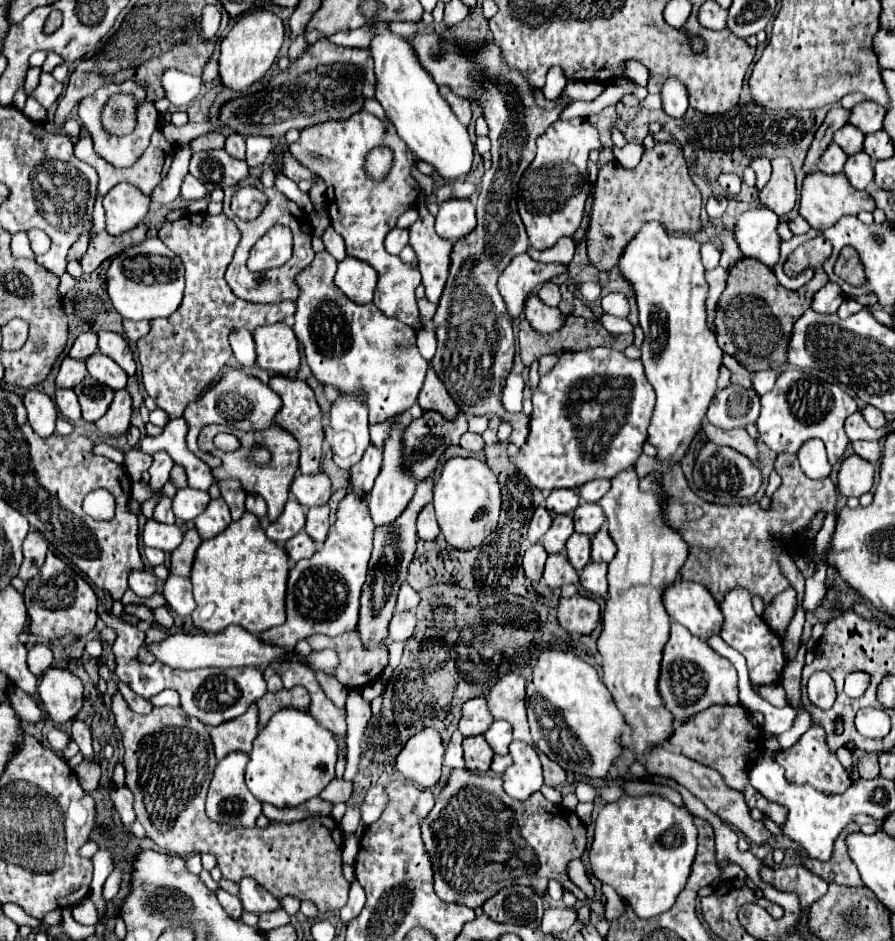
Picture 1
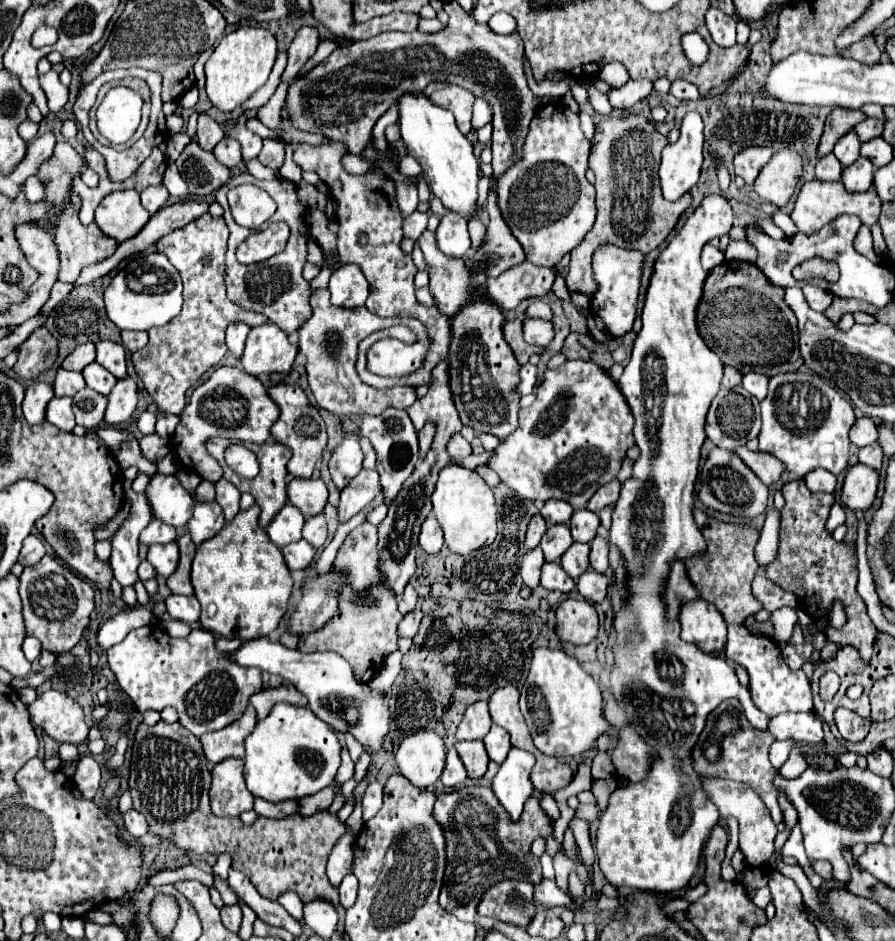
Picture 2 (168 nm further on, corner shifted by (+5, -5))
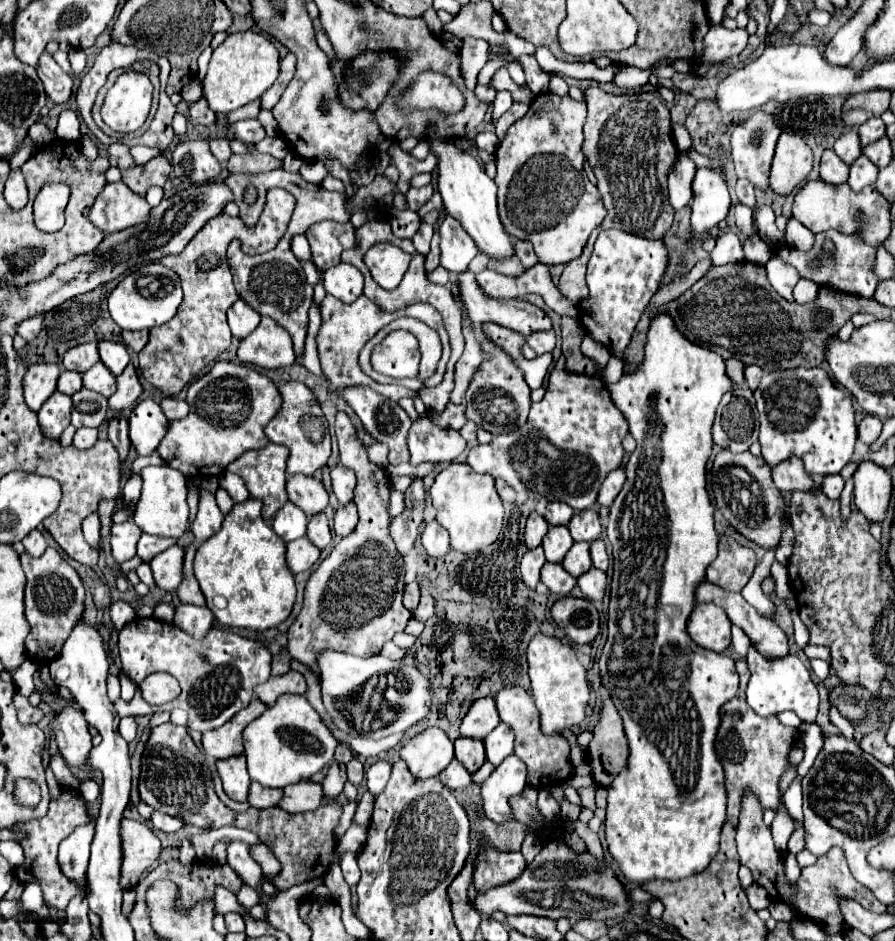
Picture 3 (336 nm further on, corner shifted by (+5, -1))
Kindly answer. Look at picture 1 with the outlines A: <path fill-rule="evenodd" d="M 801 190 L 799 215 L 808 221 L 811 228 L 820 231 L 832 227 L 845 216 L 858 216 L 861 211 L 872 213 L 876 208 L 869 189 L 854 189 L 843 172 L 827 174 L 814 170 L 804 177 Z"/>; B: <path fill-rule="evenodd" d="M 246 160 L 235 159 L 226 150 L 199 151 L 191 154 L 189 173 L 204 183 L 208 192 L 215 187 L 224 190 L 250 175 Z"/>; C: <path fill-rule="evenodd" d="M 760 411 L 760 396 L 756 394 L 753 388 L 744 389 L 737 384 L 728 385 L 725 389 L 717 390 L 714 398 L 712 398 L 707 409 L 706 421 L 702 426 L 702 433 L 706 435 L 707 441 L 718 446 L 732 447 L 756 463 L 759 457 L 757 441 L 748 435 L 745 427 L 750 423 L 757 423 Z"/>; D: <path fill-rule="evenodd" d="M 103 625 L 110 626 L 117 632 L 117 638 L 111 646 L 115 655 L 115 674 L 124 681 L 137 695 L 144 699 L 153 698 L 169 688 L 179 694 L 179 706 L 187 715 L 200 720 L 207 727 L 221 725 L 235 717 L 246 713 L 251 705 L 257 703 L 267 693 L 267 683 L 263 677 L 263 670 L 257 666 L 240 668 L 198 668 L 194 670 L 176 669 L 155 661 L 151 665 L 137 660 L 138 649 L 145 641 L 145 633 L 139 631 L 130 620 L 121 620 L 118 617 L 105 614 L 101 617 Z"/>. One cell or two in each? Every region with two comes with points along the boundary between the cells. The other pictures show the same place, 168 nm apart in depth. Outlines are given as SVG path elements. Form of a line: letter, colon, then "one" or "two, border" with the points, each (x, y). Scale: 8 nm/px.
A: one
B: one
C: two, border (706, 421), (725, 429), (734, 427), (744, 428)
D: one

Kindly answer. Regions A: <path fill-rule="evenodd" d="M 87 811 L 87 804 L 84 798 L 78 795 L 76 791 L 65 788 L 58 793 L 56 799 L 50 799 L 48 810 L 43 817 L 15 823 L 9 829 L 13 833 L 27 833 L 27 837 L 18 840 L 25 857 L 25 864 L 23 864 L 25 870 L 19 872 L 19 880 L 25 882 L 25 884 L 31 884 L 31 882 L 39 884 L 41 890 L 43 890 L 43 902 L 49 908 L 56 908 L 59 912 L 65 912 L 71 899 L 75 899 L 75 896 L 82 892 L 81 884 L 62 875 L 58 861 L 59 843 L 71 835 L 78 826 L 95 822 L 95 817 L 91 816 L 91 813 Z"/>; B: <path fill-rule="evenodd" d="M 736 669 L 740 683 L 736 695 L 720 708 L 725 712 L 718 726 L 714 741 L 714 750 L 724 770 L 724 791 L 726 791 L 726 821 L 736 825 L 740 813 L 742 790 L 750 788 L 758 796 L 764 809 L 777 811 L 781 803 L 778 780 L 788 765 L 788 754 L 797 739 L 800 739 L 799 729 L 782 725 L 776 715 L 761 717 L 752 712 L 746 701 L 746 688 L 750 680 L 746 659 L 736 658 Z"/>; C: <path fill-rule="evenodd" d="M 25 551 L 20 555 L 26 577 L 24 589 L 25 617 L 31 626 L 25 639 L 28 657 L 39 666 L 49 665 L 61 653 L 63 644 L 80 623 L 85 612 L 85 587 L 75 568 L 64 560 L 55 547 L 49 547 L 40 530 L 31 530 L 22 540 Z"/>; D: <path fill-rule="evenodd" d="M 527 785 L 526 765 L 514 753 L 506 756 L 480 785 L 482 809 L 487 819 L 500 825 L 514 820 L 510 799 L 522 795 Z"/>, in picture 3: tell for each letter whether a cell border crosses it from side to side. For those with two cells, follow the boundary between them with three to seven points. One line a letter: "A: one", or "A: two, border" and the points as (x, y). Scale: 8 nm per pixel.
A: one
B: one
C: two, border (48, 546), (37, 556), (31, 555), (26, 551), (24, 552)
D: one

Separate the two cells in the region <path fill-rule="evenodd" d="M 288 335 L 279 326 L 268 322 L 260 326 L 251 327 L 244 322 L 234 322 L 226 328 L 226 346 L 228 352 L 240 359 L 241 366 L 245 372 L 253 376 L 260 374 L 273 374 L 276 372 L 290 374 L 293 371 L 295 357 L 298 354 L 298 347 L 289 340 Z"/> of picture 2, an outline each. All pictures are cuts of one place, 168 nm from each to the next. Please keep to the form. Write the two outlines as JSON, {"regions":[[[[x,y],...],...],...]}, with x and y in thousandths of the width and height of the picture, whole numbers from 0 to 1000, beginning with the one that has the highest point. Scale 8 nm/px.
{"regions":[[[[304,342],[280,348],[268,382],[272,393],[286,401],[308,395],[323,399],[323,393],[328,393],[333,369],[321,358],[320,353]]],[[[273,342],[256,344],[256,348],[253,349],[253,368],[255,368],[255,374],[269,382],[279,351],[280,346],[273,344]]]]}

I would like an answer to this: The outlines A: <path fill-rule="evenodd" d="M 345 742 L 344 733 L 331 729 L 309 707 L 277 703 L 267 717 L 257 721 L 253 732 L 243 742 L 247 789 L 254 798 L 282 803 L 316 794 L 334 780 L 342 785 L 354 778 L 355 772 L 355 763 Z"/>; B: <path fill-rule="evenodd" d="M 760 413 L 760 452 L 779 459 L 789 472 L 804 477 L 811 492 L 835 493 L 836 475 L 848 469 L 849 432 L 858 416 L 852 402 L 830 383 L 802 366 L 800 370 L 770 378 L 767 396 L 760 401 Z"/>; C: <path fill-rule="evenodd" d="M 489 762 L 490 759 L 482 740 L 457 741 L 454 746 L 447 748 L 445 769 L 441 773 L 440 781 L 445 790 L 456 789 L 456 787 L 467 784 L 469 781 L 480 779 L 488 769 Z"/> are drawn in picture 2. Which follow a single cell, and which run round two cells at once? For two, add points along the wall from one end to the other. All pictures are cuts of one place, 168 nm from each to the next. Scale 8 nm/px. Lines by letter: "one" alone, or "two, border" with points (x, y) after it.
A: two, border (336, 731), (335, 735), (341, 745), (341, 750), (340, 762), (334, 779)
B: two, border (835, 475), (827, 469), (816, 467), (804, 477)
C: two, border (454, 746), (462, 763), (469, 780)

